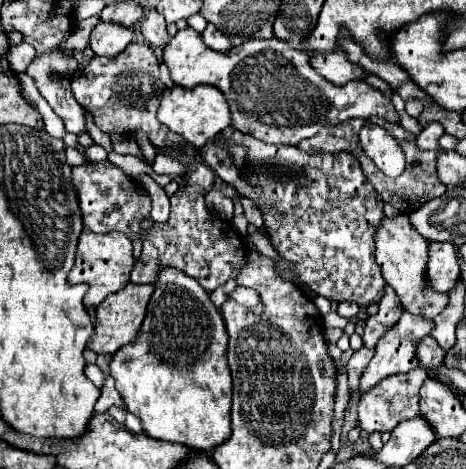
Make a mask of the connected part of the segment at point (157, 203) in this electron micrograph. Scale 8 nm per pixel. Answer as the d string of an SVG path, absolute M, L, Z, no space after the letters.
M148 174L140 175L139 182L151 198L152 213L150 213L150 217L158 223L166 221L168 213L170 213L170 200L166 191Z

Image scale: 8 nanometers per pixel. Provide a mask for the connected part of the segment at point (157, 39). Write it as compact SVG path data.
M148 9L146 13L144 13L144 19L142 19L142 35L144 35L144 39L150 43L150 45L154 45L154 47L158 47L160 51L170 43L170 35L168 35L168 31L166 31L166 21L164 21L164 17L158 13L158 11L154 11L154 9Z

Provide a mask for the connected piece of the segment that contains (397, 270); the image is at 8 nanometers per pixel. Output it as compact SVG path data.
M398 213L396 217L384 217L374 233L376 243L376 263L382 267L382 277L388 285L392 285L402 301L404 309L410 313L418 313L422 317L436 317L446 307L446 293L436 293L426 287L424 271L428 261L428 243L426 239L410 225L406 213Z

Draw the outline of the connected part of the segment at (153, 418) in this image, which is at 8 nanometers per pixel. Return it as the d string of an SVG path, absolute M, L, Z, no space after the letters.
M162 269L154 287L146 319L136 339L112 355L110 375L116 379L116 389L122 395L126 409L140 417L142 429L148 437L190 445L190 449L198 451L212 451L230 437L232 405L232 377L226 361L228 333L220 309L210 301L210 295L198 281L178 269Z

